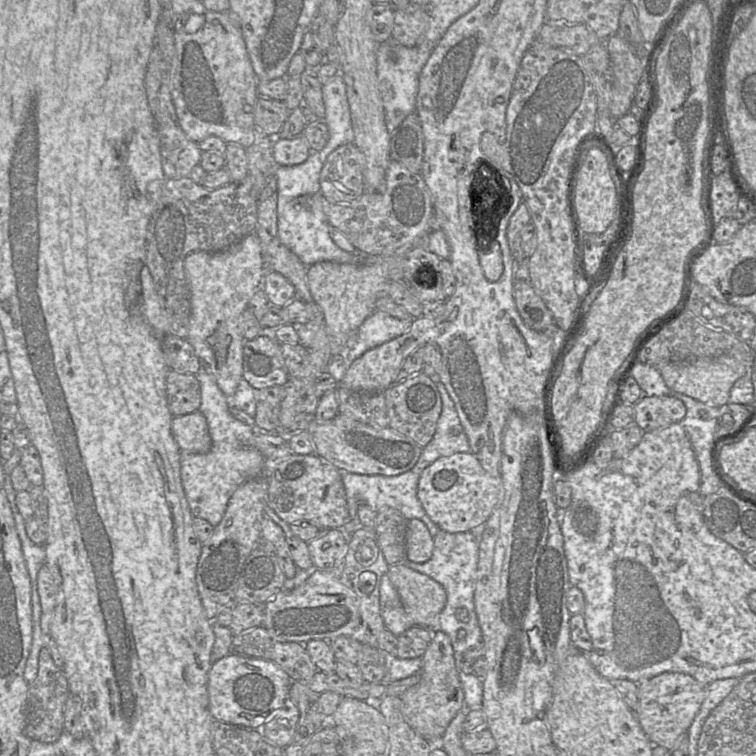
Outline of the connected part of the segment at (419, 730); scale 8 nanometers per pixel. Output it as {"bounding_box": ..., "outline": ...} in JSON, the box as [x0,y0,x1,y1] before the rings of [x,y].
{"bounding_box":[399,631,464,742],"outline":[[[434,631],[422,658],[420,681],[399,696],[400,710],[405,721],[417,734],[432,742],[438,742],[451,721],[464,707],[464,691],[451,639],[447,634]]]}

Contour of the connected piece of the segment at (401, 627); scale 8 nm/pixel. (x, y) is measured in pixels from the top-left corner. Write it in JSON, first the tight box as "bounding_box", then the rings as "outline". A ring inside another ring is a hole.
{"bounding_box":[380,574,415,637],"outline":[[[387,574],[383,575],[380,582],[380,613],[385,628],[397,637],[415,626],[405,613],[397,591]]]}

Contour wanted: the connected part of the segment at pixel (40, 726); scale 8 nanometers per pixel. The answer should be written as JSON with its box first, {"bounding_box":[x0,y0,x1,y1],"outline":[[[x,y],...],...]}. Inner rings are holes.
{"bounding_box":[24,647,71,743],"outline":[[[45,647],[38,653],[38,673],[29,684],[25,704],[24,734],[33,741],[52,743],[64,732],[64,710],[71,696],[68,680],[63,669],[46,652]]]}

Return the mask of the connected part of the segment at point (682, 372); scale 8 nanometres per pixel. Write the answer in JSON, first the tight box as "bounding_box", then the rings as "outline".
{"bounding_box":[653,356,751,407],"outline":[[[731,356],[699,358],[689,361],[658,364],[653,367],[659,370],[666,385],[673,391],[715,407],[729,403],[730,390],[734,383],[751,370],[751,368]]]}

